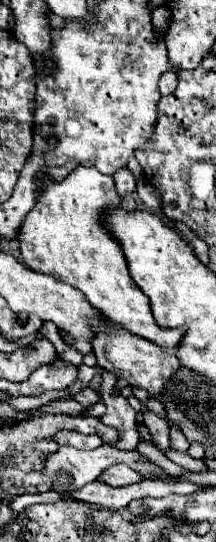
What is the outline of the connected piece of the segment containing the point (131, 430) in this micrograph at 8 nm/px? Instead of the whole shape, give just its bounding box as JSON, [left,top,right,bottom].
[99,372,139,450]

